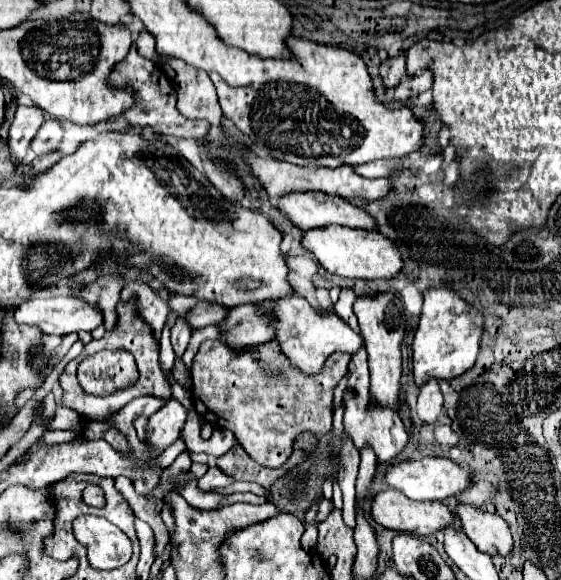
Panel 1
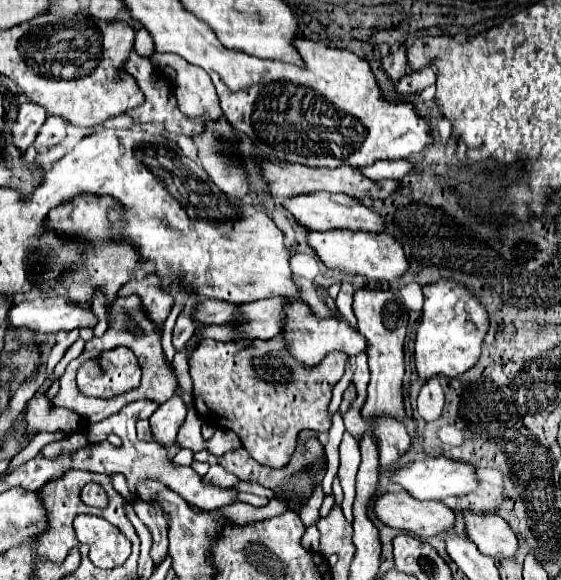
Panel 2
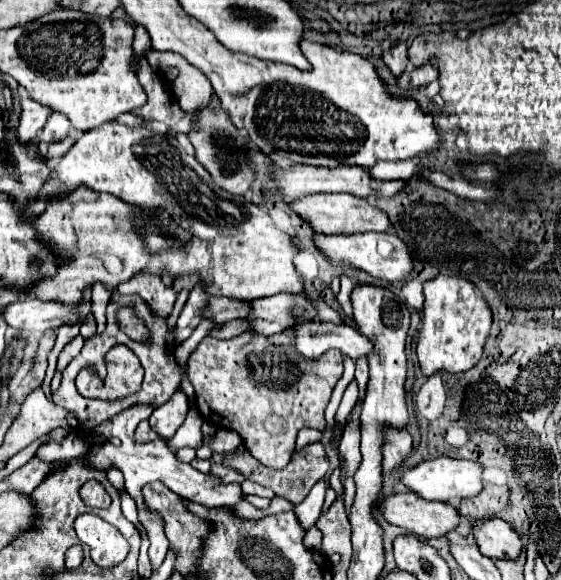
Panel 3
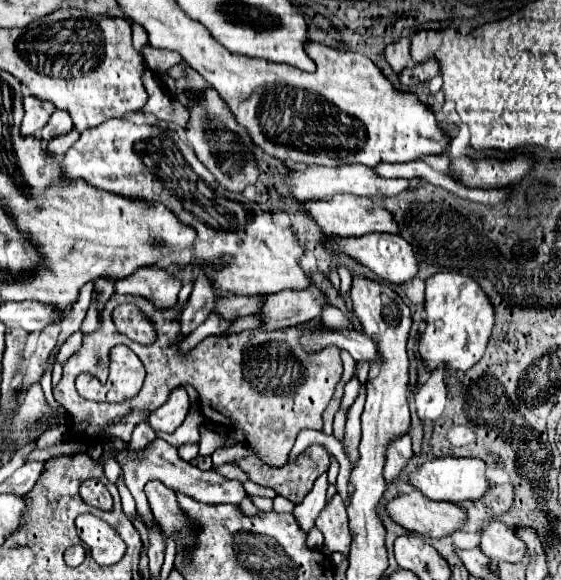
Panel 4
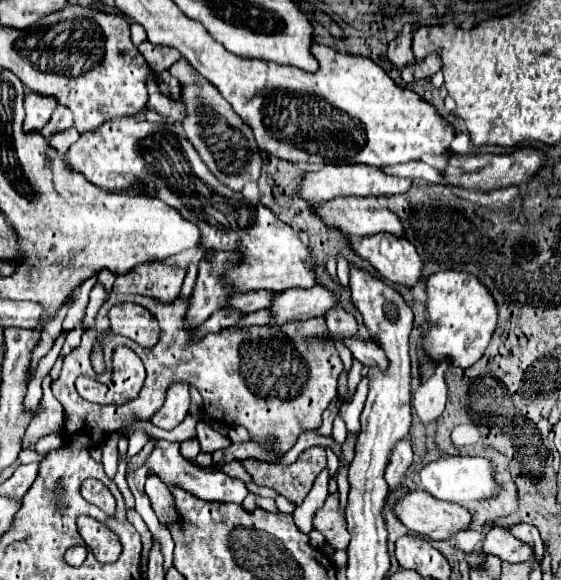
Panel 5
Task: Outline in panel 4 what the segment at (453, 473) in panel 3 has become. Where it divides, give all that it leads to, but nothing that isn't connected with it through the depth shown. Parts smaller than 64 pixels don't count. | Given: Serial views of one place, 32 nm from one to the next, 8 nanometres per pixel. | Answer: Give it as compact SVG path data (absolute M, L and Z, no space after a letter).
M442 456L442 458L430 460L424 466L420 466L410 476L410 482L418 490L422 490L424 496L428 496L432 500L446 500L446 502L464 504L464 502L480 500L484 494L488 494L490 482L488 482L486 470L488 470L488 464L484 460L480 460L480 458L452 458L452 456Z

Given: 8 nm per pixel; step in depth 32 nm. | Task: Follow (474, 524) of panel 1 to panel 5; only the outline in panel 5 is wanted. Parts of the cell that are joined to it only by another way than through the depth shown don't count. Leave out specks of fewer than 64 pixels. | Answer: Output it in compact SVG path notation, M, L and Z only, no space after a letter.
M496 526L492 528L486 538L484 538L484 552L490 552L506 562L512 562L512 564L522 564L522 562L528 562L534 558L534 552L528 544L516 540L514 536L510 536L508 530Z

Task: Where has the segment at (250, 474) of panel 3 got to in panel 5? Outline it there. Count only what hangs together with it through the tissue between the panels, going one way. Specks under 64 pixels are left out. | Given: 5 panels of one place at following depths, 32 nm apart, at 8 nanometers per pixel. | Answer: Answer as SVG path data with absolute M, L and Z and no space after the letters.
M322 446L308 448L290 466L274 466L256 458L242 460L242 464L258 486L274 488L280 496L298 506L308 496L314 478L326 466L326 450Z

